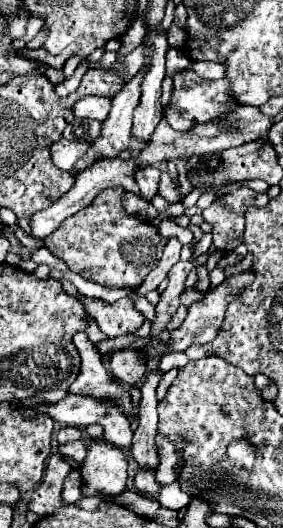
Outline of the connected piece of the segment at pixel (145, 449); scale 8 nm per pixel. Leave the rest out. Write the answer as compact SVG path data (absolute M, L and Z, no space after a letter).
M150 356L148 360L148 378L142 386L142 400L140 400L140 426L136 428L132 436L132 456L138 462L140 468L158 468L158 448L156 448L156 424L158 424L158 400L156 400L156 386L162 378L160 372L156 372L160 362L160 356Z

